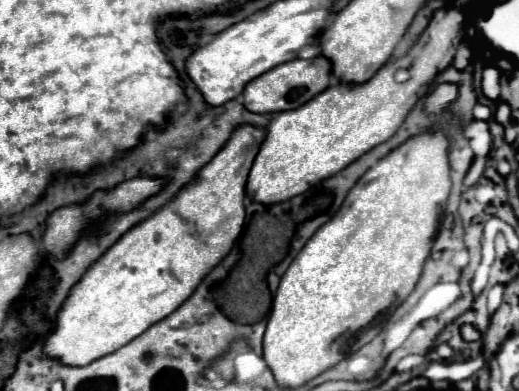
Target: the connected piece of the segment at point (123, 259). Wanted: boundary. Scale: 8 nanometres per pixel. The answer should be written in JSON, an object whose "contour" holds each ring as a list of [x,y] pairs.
{"contour":[[[250,125],[238,127],[224,149],[204,169],[200,169],[192,183],[182,187],[180,193],[158,213],[124,233],[70,289],[60,311],[56,313],[56,325],[42,341],[44,355],[48,359],[58,359],[62,365],[82,367],[124,347],[150,325],[176,311],[192,295],[208,271],[216,267],[238,242],[244,227],[244,183],[262,141],[264,129]]]}

